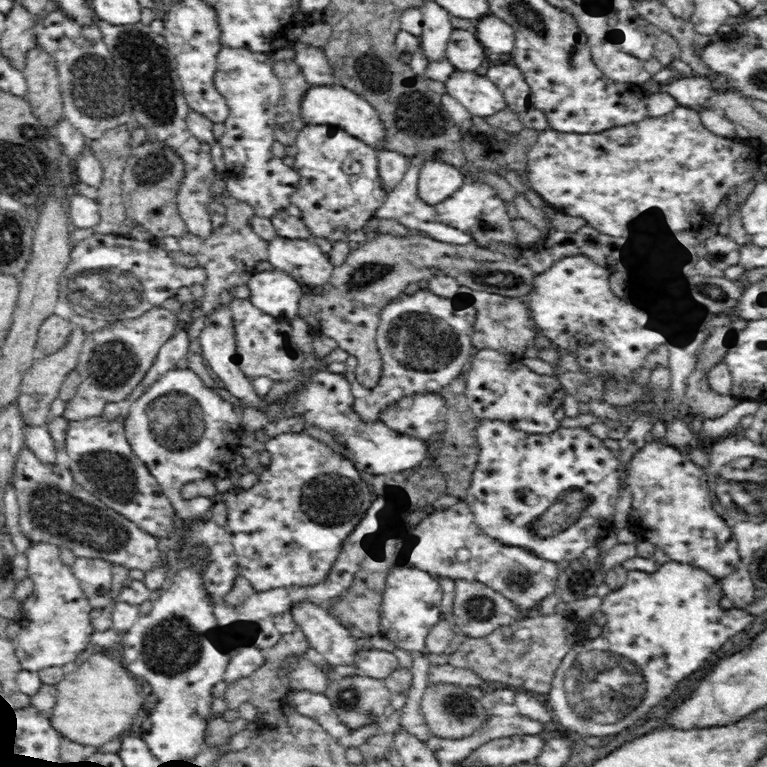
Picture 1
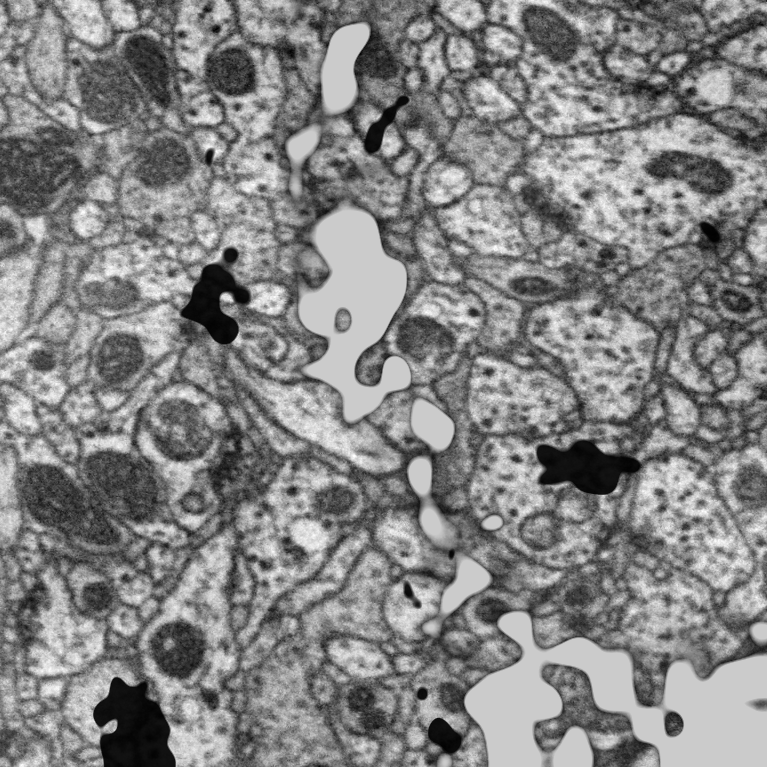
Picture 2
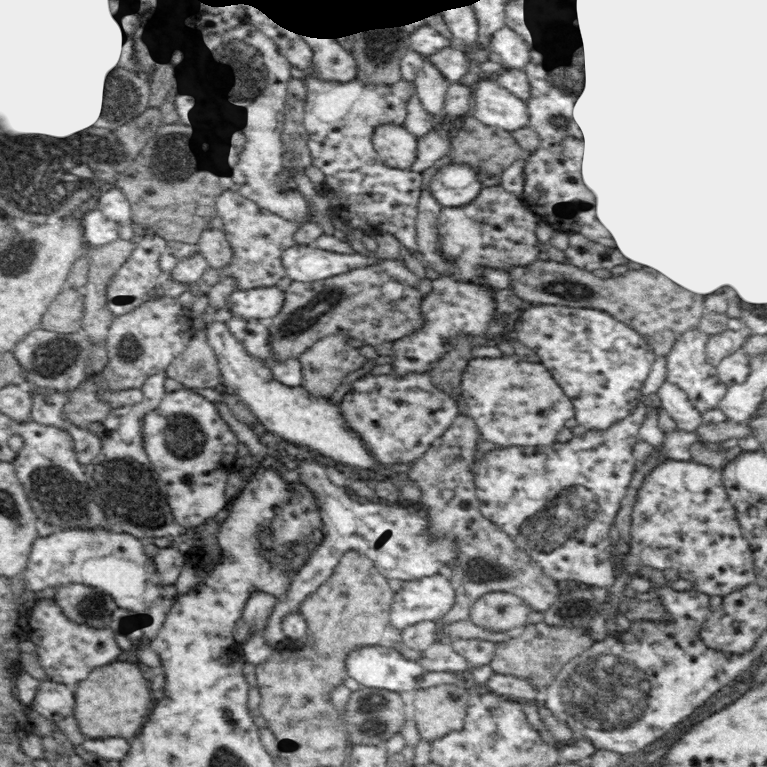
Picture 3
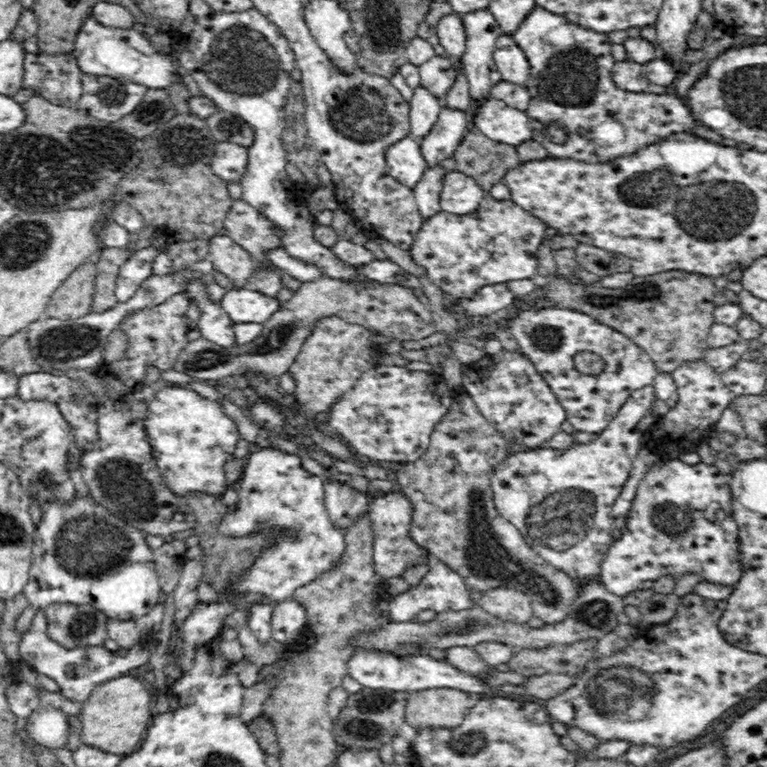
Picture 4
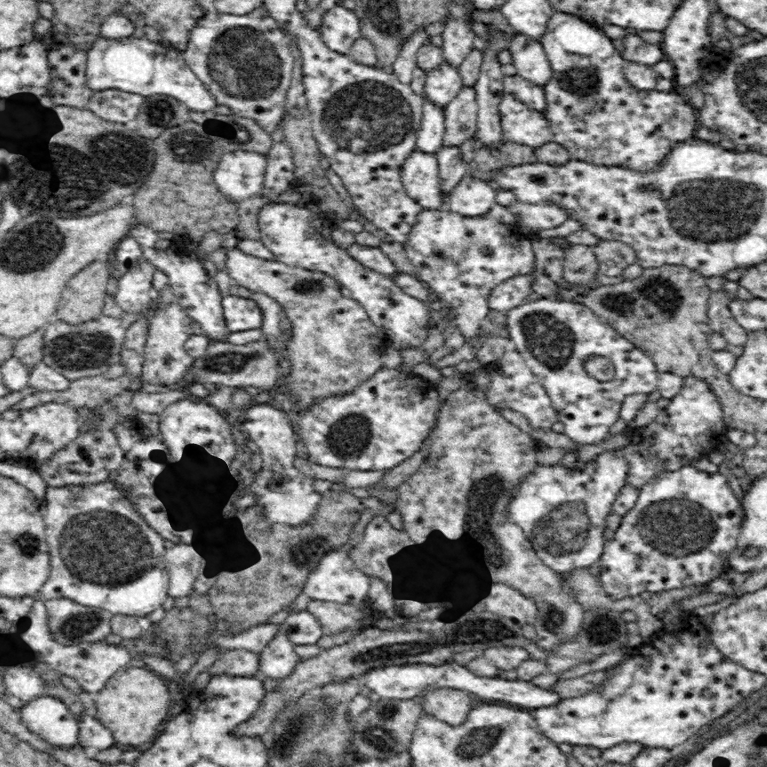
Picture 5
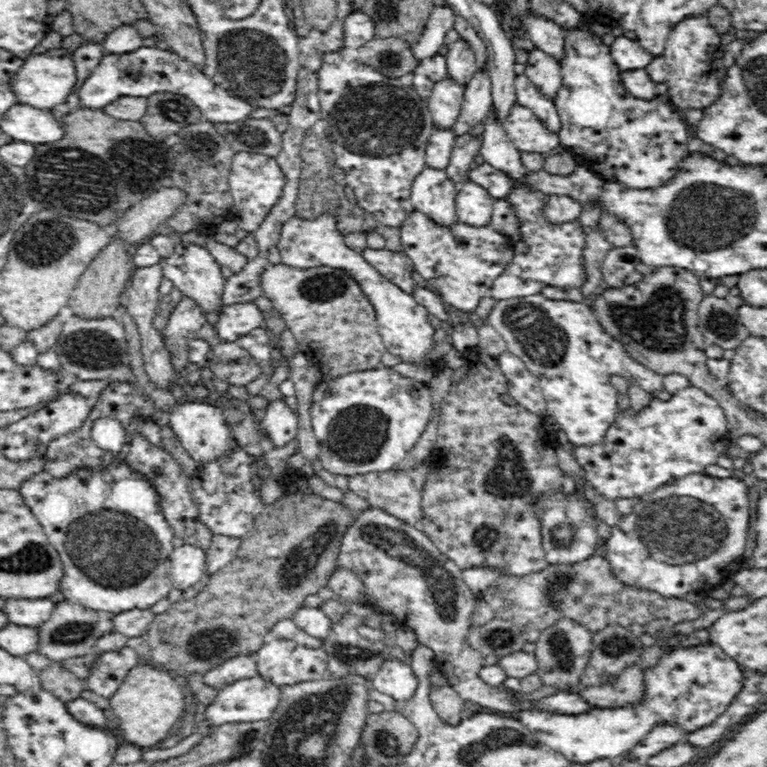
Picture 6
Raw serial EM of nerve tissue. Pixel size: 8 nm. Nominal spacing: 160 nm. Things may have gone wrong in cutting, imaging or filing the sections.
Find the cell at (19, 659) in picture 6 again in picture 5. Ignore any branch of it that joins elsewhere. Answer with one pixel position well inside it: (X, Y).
(24, 682)

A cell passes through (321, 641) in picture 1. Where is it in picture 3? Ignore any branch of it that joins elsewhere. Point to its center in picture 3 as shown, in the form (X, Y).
(373, 666)

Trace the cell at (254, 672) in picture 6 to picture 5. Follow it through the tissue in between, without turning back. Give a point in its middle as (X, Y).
(239, 663)

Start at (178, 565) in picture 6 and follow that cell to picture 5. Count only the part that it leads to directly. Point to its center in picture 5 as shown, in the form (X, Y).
(182, 562)

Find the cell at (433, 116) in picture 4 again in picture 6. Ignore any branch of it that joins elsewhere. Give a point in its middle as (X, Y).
(437, 152)

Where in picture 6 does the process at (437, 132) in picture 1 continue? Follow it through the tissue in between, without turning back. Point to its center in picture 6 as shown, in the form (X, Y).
(400, 10)

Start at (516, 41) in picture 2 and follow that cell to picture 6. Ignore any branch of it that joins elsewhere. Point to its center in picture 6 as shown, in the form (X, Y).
(544, 72)

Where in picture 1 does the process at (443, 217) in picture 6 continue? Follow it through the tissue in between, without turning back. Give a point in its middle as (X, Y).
(327, 105)

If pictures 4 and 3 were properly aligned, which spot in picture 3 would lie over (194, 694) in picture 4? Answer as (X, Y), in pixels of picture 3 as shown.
(204, 690)

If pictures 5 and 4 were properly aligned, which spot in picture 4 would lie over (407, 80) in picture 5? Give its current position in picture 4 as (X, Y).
(402, 82)

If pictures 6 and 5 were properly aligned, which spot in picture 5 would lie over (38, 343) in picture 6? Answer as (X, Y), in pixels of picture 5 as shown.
(32, 344)

